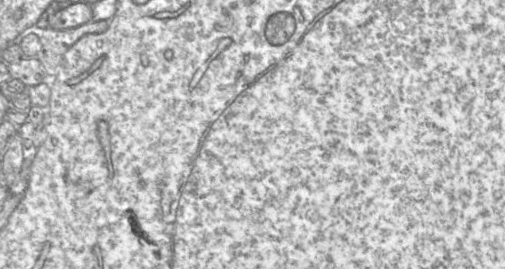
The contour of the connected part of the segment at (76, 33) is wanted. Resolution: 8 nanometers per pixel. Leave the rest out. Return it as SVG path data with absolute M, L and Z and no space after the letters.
M108 20L91 21L78 27L56 30L46 28L39 31L41 49L36 55L48 79L55 78L63 55L81 37L103 33L109 27Z

